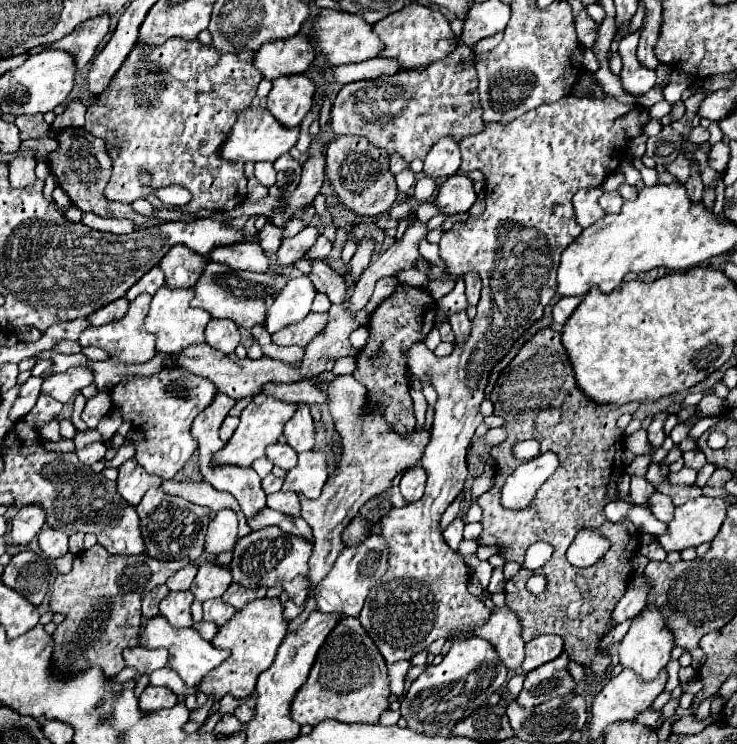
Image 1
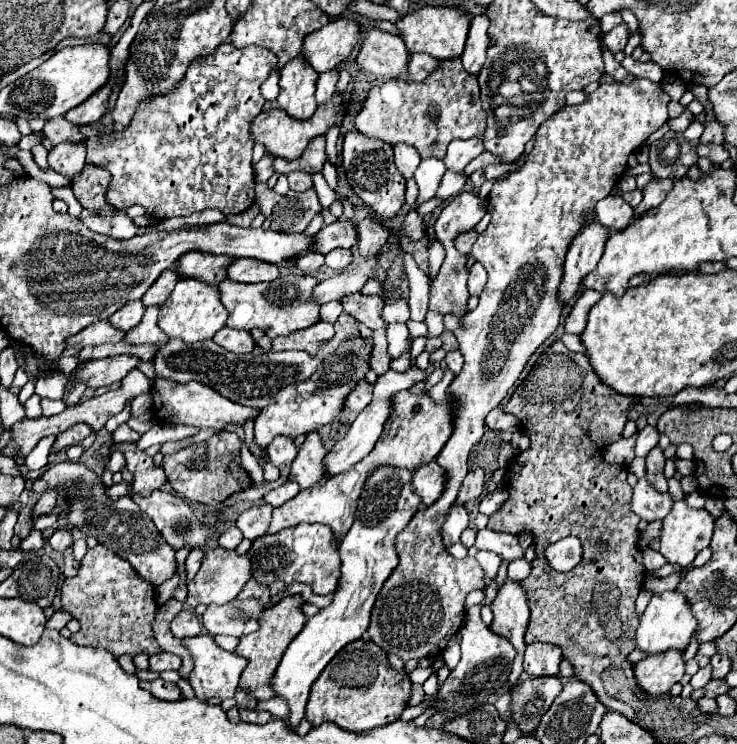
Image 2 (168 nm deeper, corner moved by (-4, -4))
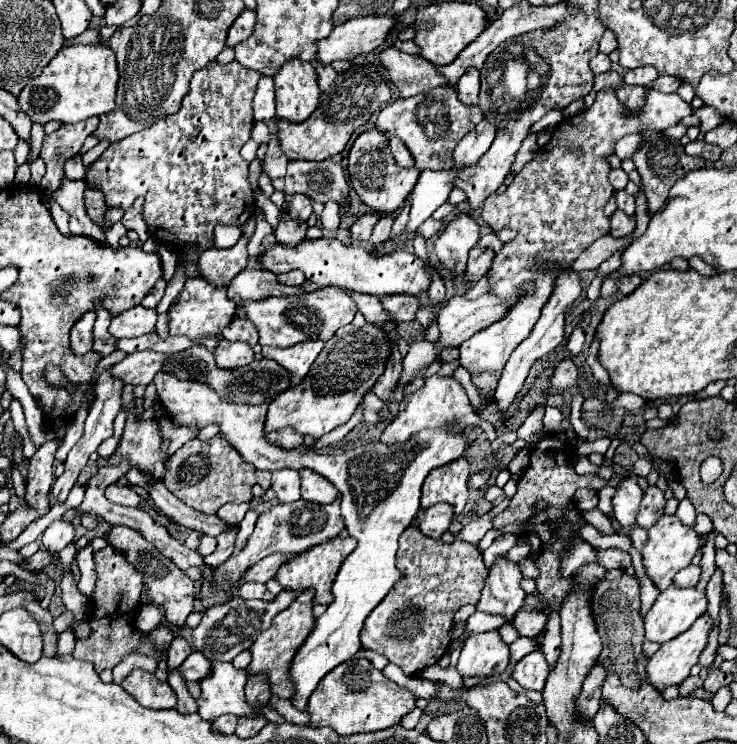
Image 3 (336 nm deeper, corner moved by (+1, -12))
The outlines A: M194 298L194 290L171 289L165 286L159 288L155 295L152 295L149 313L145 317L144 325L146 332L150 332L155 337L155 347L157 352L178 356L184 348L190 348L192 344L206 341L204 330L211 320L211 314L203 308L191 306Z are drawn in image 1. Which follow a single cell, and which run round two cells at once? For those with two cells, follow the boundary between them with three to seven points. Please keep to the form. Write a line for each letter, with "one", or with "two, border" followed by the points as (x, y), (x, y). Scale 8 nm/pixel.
A: one

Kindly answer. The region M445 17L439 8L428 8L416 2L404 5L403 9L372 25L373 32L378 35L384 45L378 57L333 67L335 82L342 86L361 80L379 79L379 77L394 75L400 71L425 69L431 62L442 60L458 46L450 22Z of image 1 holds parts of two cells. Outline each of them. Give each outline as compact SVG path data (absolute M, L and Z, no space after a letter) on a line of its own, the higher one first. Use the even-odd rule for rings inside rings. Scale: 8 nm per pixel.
M408 3L403 9L386 16L372 25L372 30L383 41L383 50L378 58L394 60L402 71L425 69L426 65L442 60L458 46L450 22L439 8L423 6L419 3Z
M378 57L332 68L333 78L335 78L335 82L338 82L340 86L361 80L379 79L379 77L394 75L400 71L402 71L402 68L394 60Z

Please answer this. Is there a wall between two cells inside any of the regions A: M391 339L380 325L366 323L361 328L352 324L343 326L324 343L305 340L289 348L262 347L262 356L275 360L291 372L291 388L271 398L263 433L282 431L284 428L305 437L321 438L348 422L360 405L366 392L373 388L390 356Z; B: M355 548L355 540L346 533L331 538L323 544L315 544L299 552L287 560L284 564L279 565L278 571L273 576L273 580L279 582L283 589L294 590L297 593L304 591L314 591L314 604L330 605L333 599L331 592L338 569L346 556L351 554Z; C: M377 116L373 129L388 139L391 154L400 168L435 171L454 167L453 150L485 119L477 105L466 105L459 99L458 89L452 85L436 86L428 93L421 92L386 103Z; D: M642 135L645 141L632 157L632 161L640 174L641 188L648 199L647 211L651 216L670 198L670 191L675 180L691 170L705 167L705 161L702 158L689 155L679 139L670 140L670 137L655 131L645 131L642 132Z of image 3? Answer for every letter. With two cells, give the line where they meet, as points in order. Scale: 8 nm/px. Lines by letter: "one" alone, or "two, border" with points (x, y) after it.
A: two, border (325, 343), (309, 367), (306, 375), (299, 383), (292, 384)
B: one
C: two, border (388, 141), (391, 138), (398, 138), (413, 157), (415, 166)
D: one

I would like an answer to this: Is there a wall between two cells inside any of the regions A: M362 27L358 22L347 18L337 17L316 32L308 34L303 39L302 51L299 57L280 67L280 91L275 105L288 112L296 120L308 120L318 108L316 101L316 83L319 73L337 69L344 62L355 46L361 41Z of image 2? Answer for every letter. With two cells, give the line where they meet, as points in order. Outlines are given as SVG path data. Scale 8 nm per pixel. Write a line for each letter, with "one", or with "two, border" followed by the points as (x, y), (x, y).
A: two, border (300, 54), (308, 63), (318, 73)

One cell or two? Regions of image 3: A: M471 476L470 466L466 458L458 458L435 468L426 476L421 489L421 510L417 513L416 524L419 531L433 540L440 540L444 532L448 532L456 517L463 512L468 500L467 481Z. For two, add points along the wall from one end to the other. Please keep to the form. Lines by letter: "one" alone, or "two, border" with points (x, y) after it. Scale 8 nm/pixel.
A: two, border (421, 509), (439, 502), (447, 502), (453, 507), (455, 517)

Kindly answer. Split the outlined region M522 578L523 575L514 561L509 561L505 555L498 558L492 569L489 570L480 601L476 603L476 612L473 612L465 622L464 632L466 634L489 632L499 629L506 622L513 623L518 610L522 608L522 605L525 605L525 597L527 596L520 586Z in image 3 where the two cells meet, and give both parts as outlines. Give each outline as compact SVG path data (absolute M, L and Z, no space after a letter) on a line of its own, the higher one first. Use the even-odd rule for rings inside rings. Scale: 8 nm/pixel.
M505 555L498 558L492 569L489 570L488 579L485 582L485 588L482 589L480 601L476 603L476 609L501 616L507 622L513 623L518 610L522 608L522 605L525 605L525 597L527 596L520 586L520 579L522 578L523 575L514 561L509 561Z
M477 609L476 612L473 612L465 622L466 629L464 632L466 632L466 634L489 632L499 629L502 624L504 625L506 622L507 620L502 619L501 616L481 612Z

